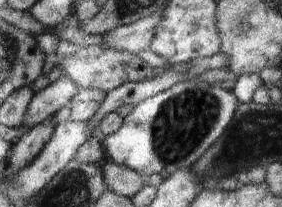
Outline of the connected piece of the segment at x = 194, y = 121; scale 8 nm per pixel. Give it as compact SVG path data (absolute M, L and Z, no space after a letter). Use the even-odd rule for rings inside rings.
M201 80L175 83L170 89L161 91L131 107L123 117L122 127L103 137L106 159L133 169L144 180L154 173L160 173L162 169L170 174L181 169L190 169L201 158L204 151L207 151L227 130L239 104L232 91L211 86Z

